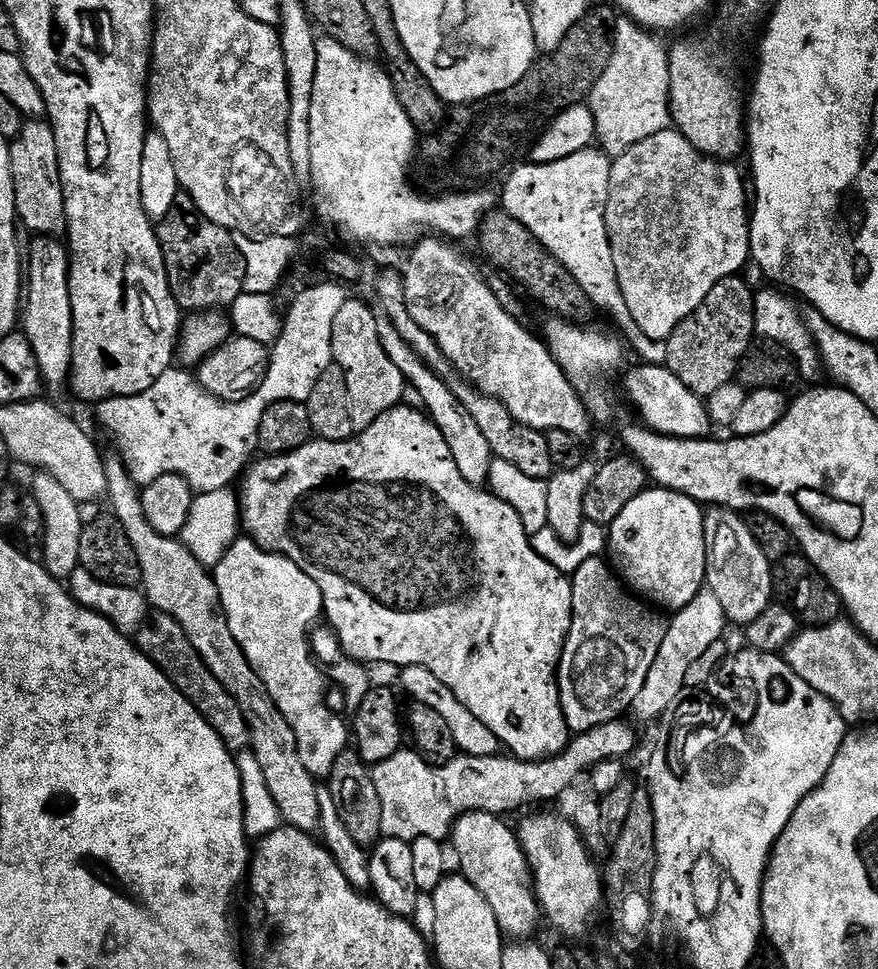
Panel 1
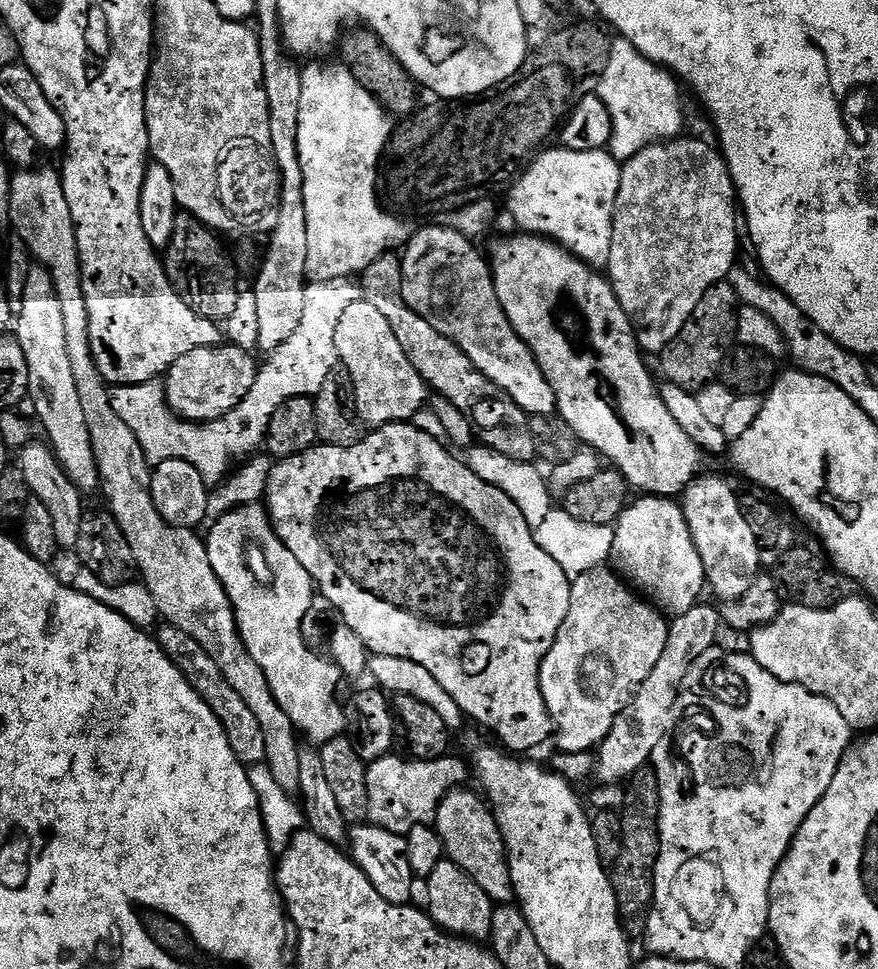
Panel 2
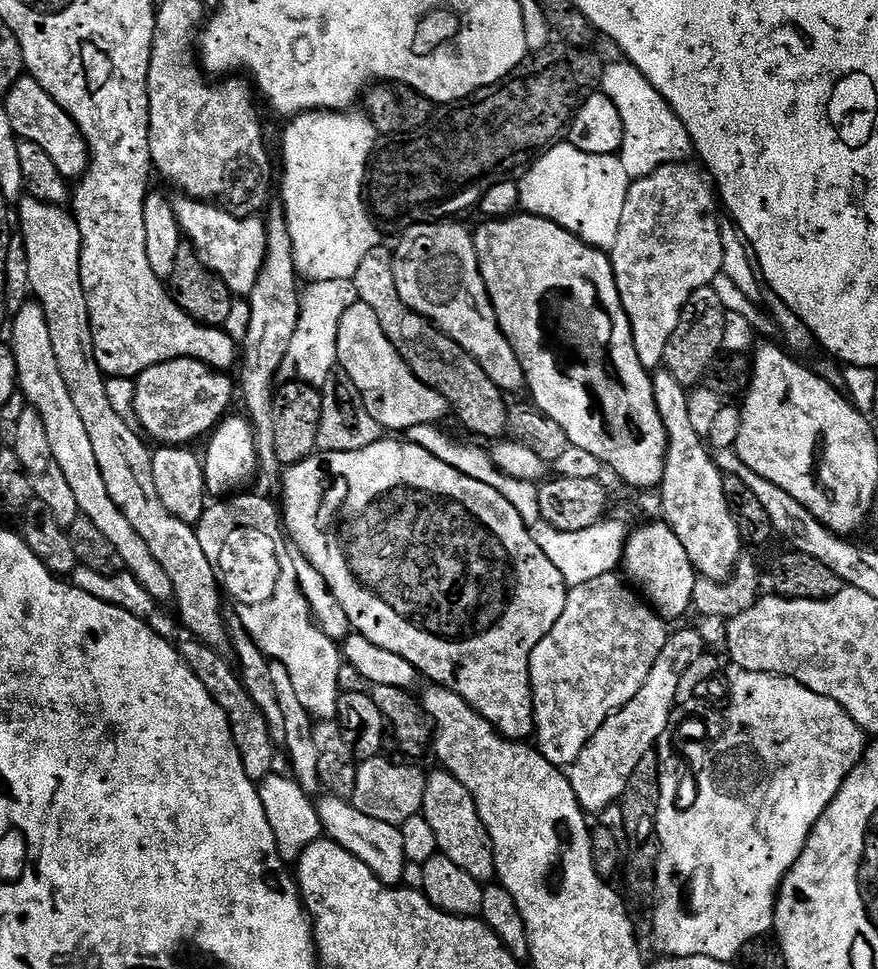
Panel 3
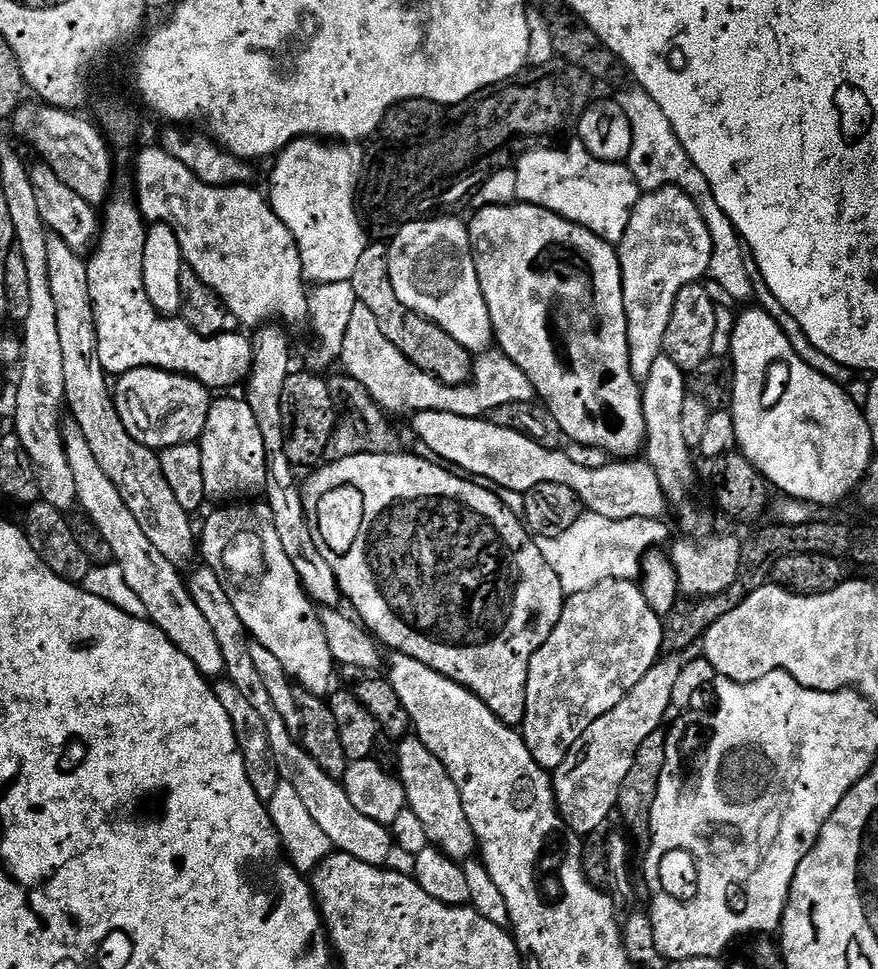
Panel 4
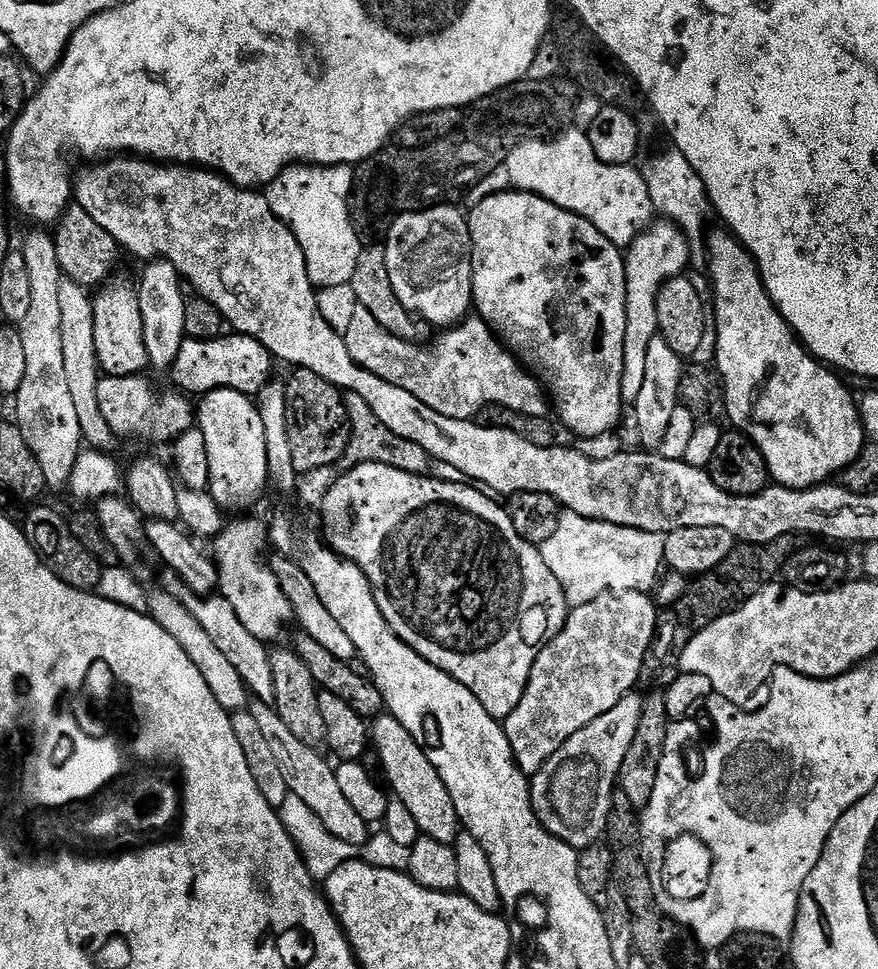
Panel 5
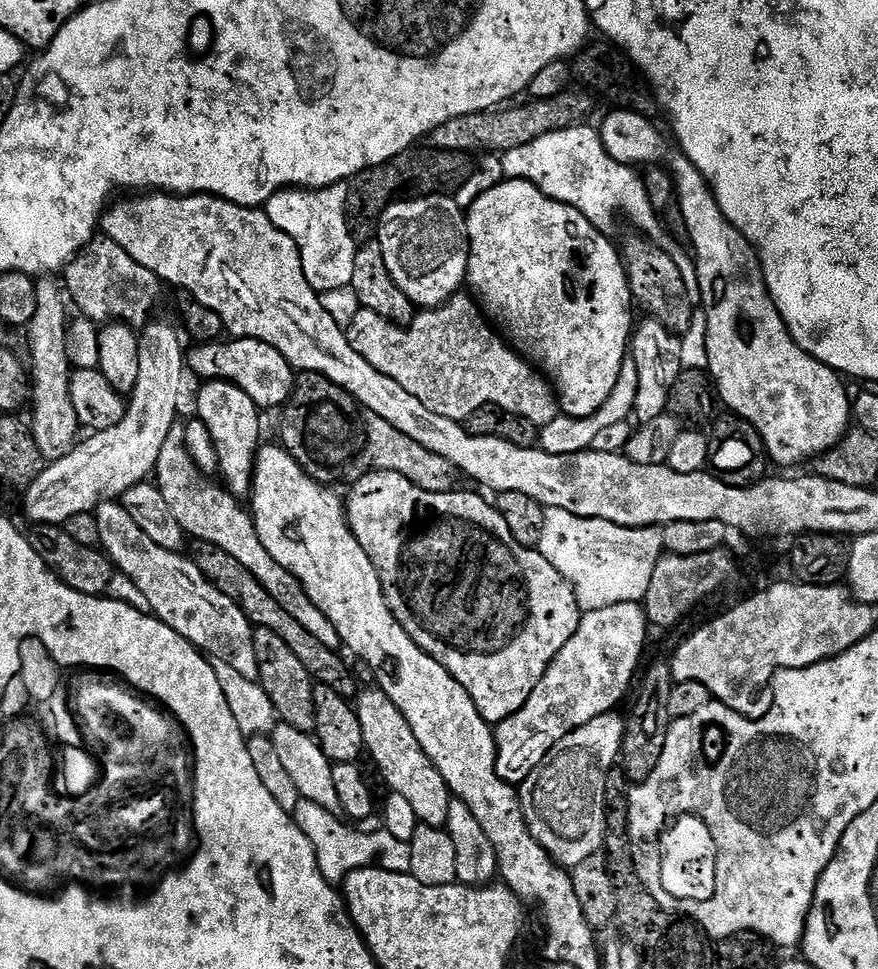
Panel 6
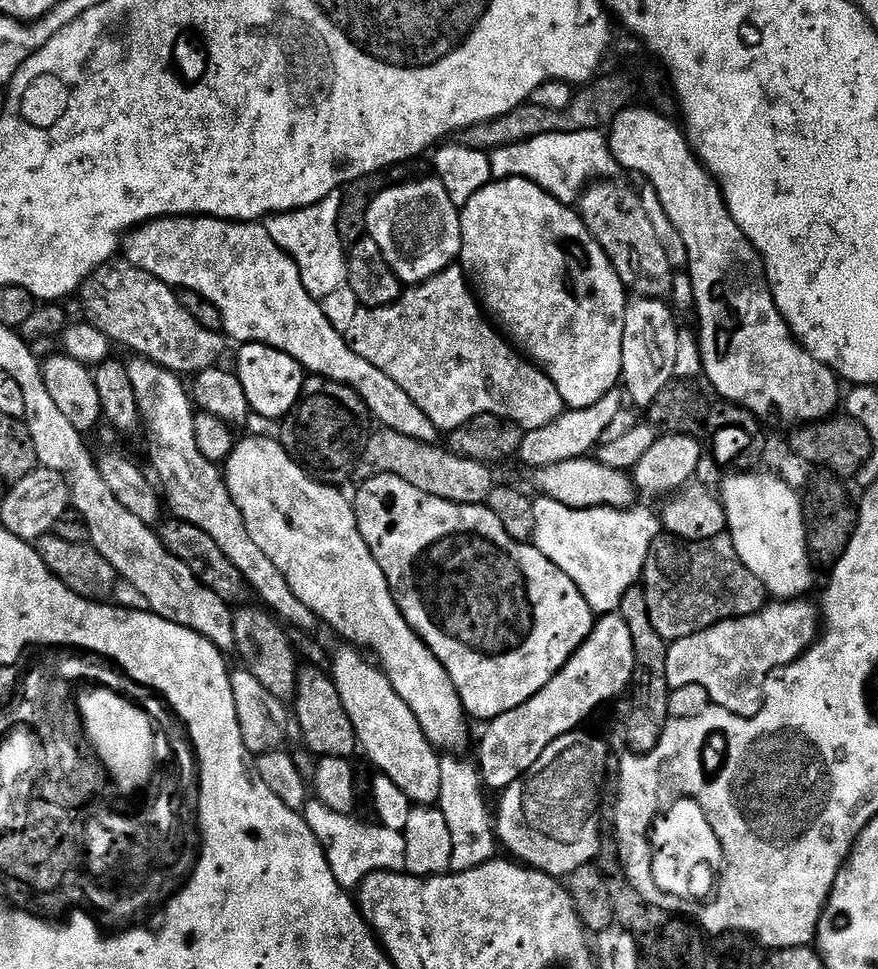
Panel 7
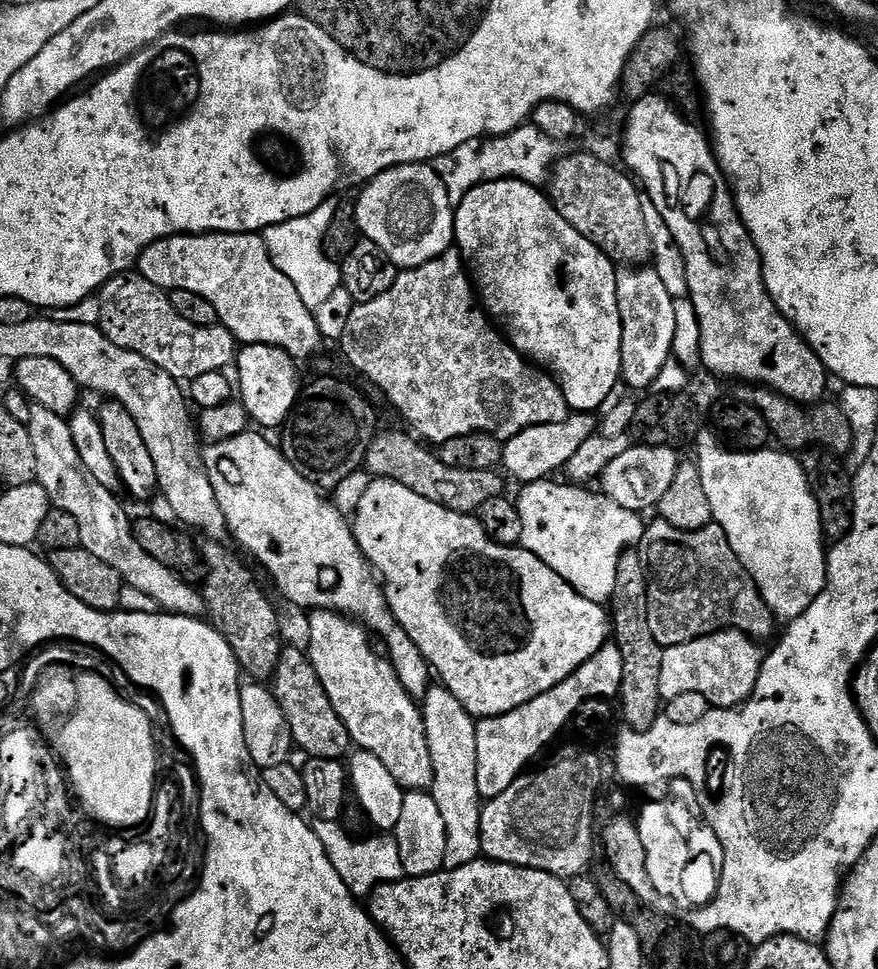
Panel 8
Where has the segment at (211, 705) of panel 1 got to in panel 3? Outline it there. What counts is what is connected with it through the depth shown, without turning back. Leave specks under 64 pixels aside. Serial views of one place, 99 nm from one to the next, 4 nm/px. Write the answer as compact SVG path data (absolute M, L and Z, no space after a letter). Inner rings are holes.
M188 638L184 645L179 645L178 651L184 660L194 670L198 682L206 686L206 690L216 699L216 704L222 706L226 718L230 722L230 730L234 738L234 746L242 758L242 770L254 782L264 780L273 775L276 764L277 741L273 740L270 734L270 726L262 714L262 710L250 698L250 694L244 688L244 681L238 675L237 669L232 668L220 657L217 649L211 648L209 644L202 644L195 638Z

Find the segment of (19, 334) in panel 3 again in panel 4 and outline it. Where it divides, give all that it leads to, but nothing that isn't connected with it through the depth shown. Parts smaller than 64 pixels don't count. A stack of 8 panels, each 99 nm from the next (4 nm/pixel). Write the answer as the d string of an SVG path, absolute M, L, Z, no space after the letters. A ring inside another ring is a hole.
M75 422L64 424L64 445L66 446L66 458L70 461L70 470L74 474L74 486L76 498L83 515L88 516L98 526L102 538L110 545L112 559L122 566L122 574L126 574L126 582L130 585L134 594L142 606L146 606L148 620L155 623L160 631L168 636L168 641L206 678L220 678L225 675L224 658L222 649L218 646L218 638L214 638L214 630L210 630L210 622L202 615L202 610L194 606L192 595L188 593L188 585L185 577L180 577L181 569L175 564L165 560L163 554L158 551L158 546L146 538L142 526L130 514L130 506L122 502L122 494L110 478L106 478L106 470L98 466L98 458L94 458L94 450L90 450L90 442L82 434L82 430Z

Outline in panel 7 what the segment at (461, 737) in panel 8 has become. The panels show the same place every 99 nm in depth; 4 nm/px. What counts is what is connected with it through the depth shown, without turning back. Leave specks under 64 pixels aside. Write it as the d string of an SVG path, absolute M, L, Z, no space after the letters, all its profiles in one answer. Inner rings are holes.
M448 754L441 759L442 794L438 805L440 813L446 818L446 826L450 826L450 842L454 842L451 866L453 873L474 870L490 862L498 852L494 816L490 808L488 812L488 804L484 801L486 789L477 765L473 761L471 764L468 760L459 760L456 756L459 755Z

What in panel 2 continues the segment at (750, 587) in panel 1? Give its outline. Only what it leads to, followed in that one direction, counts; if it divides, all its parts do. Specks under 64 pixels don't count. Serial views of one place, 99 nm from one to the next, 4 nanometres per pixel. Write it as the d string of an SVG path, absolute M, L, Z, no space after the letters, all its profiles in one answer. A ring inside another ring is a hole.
M704 474L693 480L692 484L682 493L682 507L686 526L690 528L690 538L694 540L694 546L702 558L704 579L710 592L713 592L720 602L742 598L742 594L746 594L746 590L750 590L756 577L761 575L760 555L762 555L762 549L760 543L754 538L750 526L746 526L746 518L742 518L738 492L735 492L720 477Z

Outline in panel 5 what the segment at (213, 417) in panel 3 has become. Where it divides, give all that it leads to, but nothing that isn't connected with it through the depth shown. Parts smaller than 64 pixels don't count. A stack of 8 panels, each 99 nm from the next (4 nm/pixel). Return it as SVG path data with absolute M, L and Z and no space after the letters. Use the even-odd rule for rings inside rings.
M101 375L98 382L98 407L102 409L102 418L106 418L114 434L120 435L121 432L124 436L145 436L148 440L157 440L165 445L175 442L196 424L196 408L191 404L193 401L179 390L164 392L159 396L152 389L151 382L144 379L143 375Z

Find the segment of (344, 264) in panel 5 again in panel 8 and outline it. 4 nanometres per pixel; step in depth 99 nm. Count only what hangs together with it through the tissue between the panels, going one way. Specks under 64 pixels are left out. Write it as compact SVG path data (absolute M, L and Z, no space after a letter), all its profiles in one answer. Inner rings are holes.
M335 199L325 200L318 210L306 214L302 218L287 220L281 224L275 224L264 229L262 235L270 258L290 282L294 282L294 290L306 302L306 306L315 309L334 294L334 290L342 287L342 268L324 253L324 235L329 235L332 227L332 220L336 216L338 204Z

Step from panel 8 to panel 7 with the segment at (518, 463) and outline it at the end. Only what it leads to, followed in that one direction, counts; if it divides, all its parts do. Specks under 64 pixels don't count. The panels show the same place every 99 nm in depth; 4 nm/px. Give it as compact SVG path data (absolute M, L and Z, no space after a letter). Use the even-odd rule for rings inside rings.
M623 391L607 392L594 406L566 410L550 426L538 426L538 430L525 432L518 460L530 467L530 470L554 466L558 462L578 460L587 457L603 441L606 426L618 413L625 411L626 396Z

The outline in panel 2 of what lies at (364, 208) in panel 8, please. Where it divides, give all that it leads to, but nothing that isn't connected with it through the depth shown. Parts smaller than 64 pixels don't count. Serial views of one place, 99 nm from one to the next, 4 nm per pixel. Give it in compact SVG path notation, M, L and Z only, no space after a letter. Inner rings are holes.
M447 226L424 228L417 236L415 233L402 252L404 265L400 293L404 295L404 301L408 303L410 310L426 318L426 322L430 322L434 330L446 334L446 338L454 341L468 355L470 362L474 362L476 369L486 374L486 378L490 378L490 382L494 382L494 386L506 393L529 417L553 415L556 412L554 390L550 382L546 382L544 371L537 366L534 354L526 346L526 342L522 342L522 338L510 326L494 290L489 261L485 253L483 256L472 244L475 243L469 237Z

